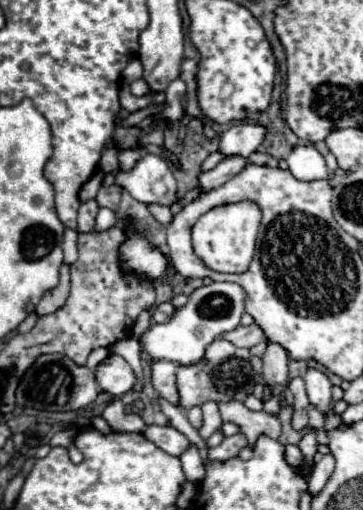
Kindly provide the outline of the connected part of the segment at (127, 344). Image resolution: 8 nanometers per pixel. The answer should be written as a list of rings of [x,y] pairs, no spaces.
[[[133,337],[121,339],[111,347],[111,353],[121,355],[131,365],[131,369],[135,371],[137,385],[135,385],[133,391],[137,391],[137,393],[143,391],[143,365],[141,365],[141,345],[139,345],[139,341],[133,339]]]

